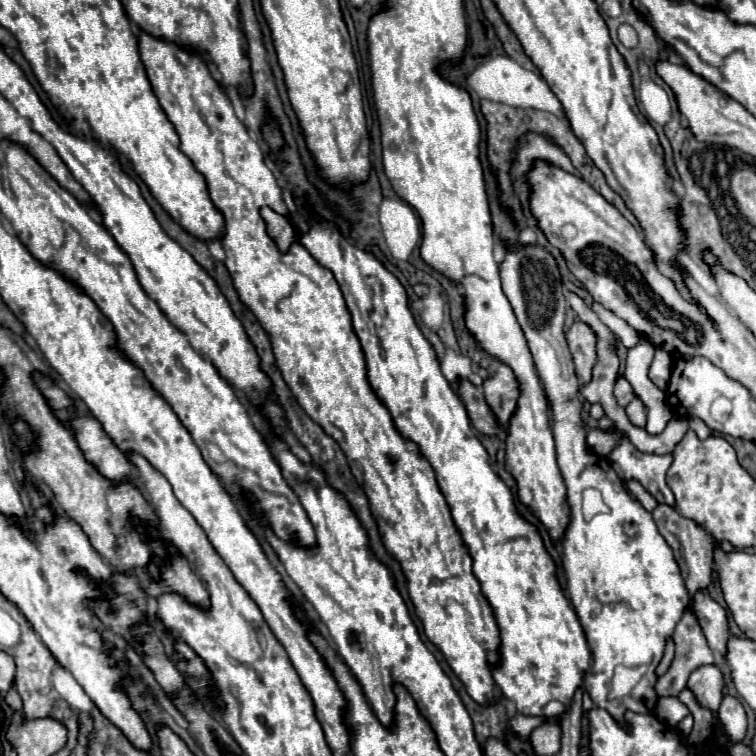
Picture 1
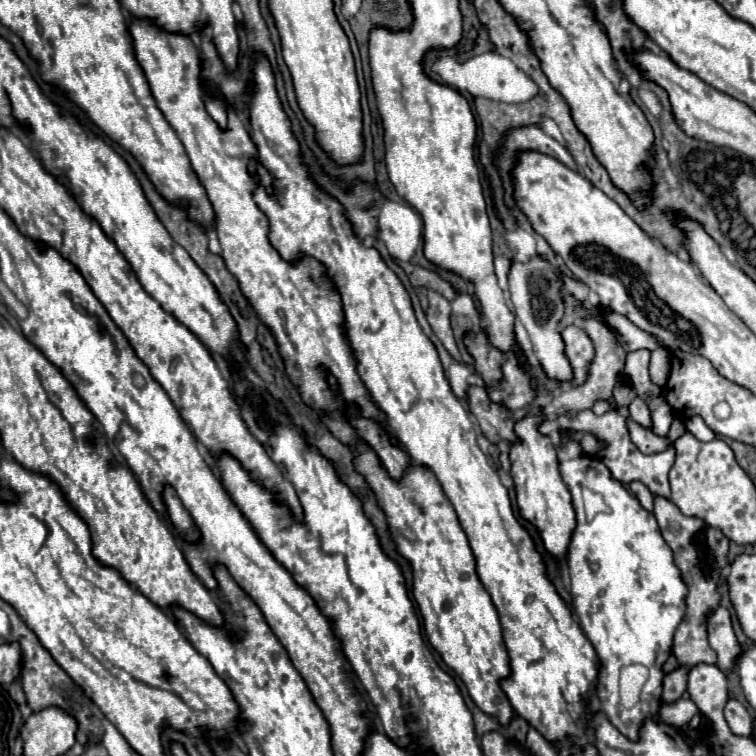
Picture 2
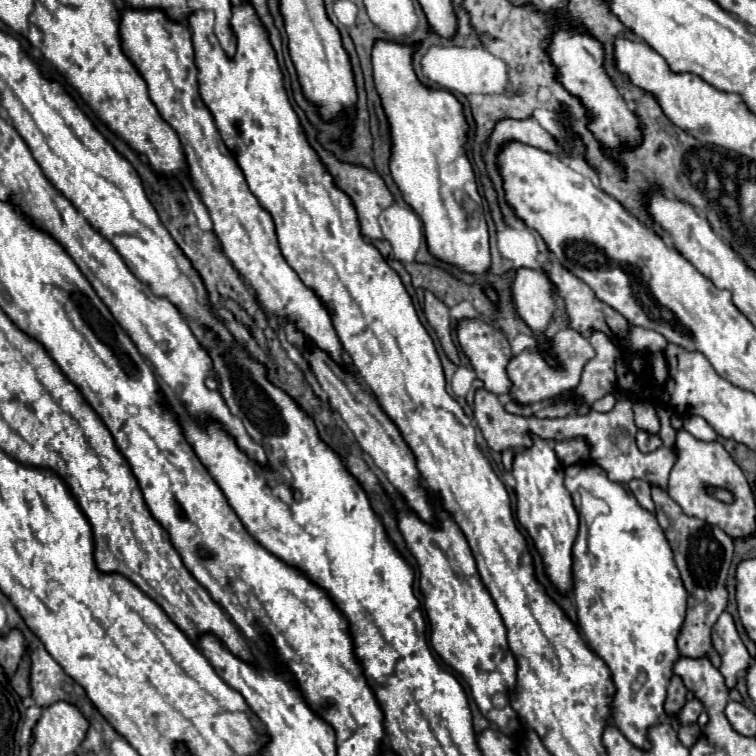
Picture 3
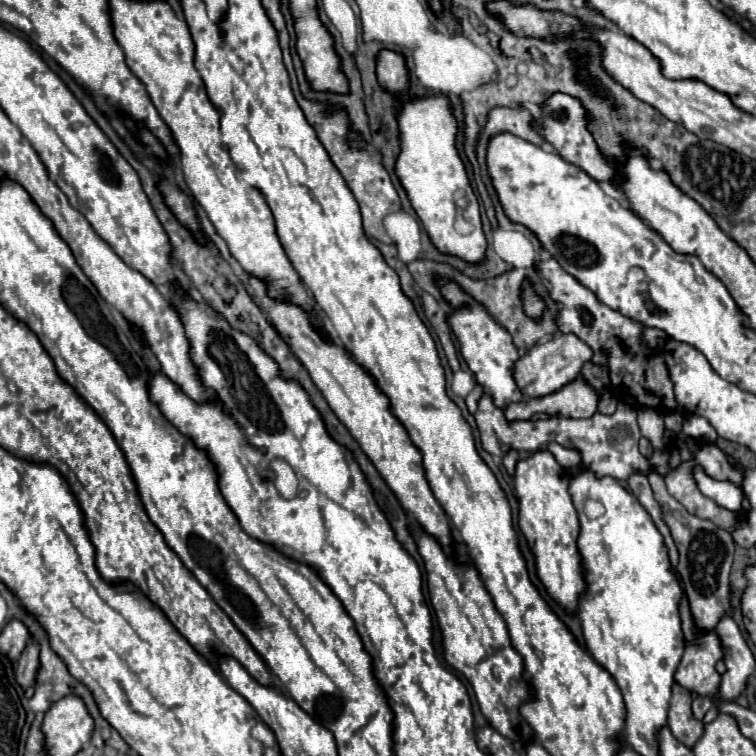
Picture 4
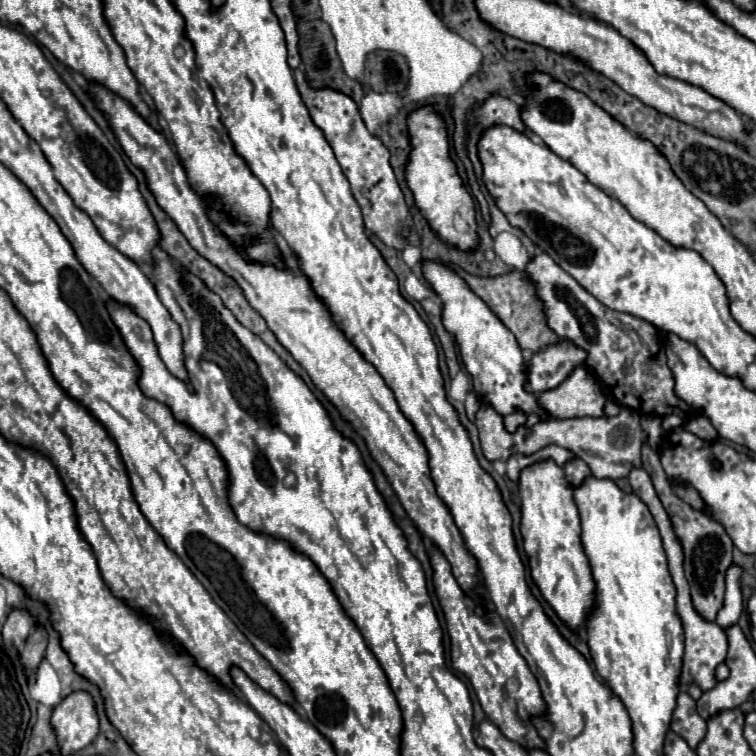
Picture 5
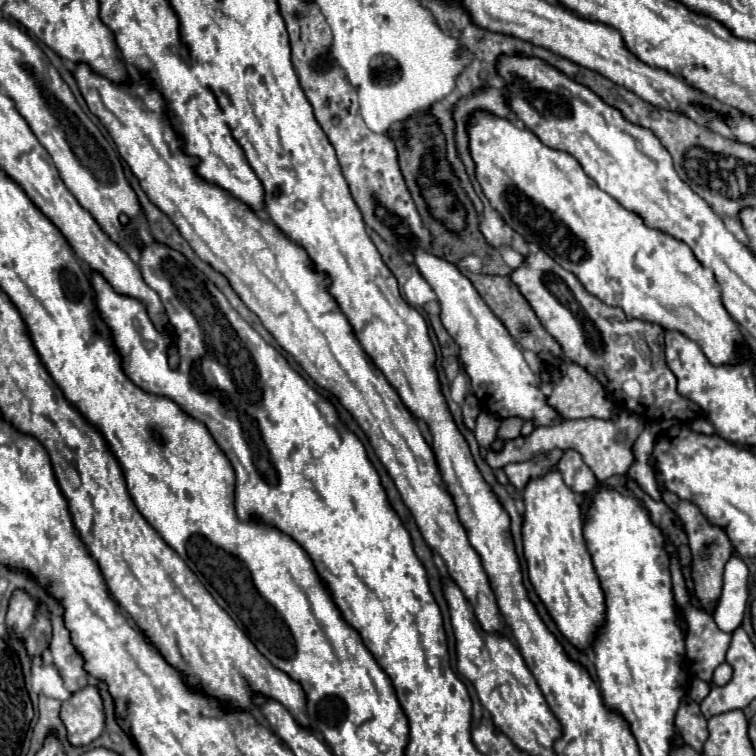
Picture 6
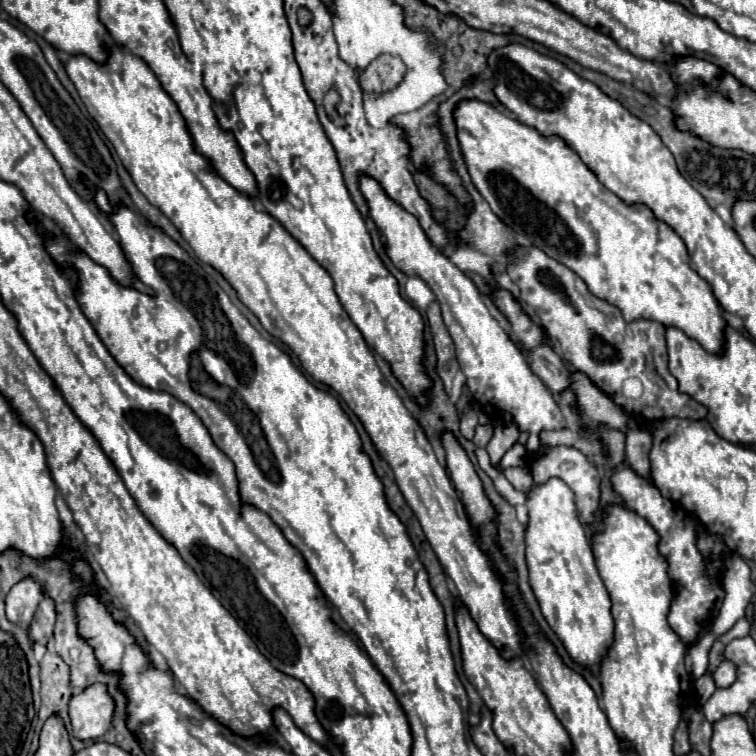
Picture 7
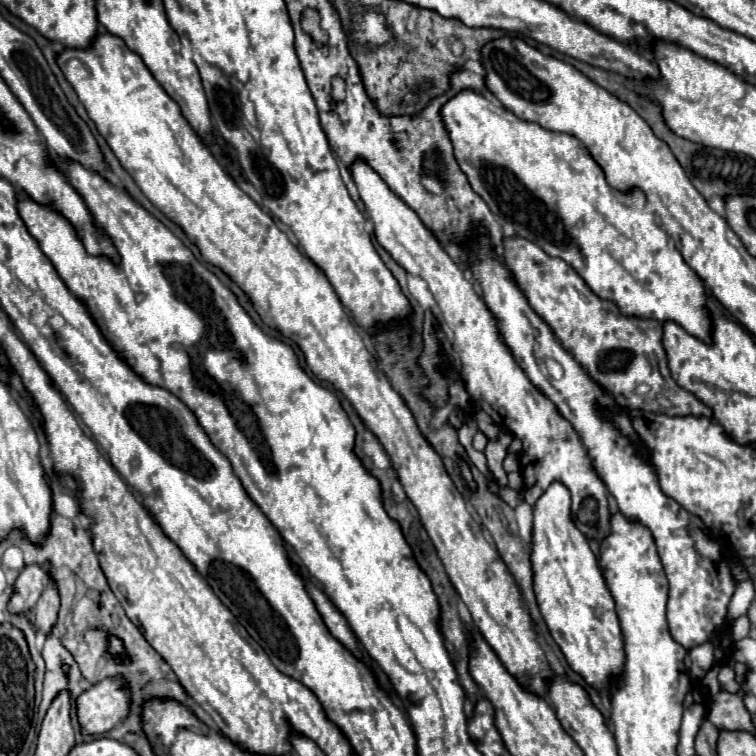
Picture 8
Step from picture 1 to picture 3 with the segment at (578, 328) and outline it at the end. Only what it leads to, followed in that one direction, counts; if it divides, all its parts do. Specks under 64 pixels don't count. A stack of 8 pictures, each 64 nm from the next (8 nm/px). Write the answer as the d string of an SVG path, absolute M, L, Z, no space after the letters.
M564 328L552 338L552 354L560 360L560 366L550 366L544 360L544 352L538 348L534 348L532 352L524 350L508 362L506 372L512 382L508 394L516 404L522 404L522 406L534 404L540 400L556 398L556 396L576 388L576 384L580 384L580 372L582 372L584 364L588 360L592 360L592 356L594 356L594 348L590 346L588 338L584 338L580 332L576 332L572 328Z

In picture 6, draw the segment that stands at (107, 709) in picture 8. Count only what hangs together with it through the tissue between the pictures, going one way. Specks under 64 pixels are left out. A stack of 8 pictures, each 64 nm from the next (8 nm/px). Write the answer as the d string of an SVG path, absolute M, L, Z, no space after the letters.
M86 686L62 702L60 720L70 746L86 746L104 730L104 710L98 688Z

